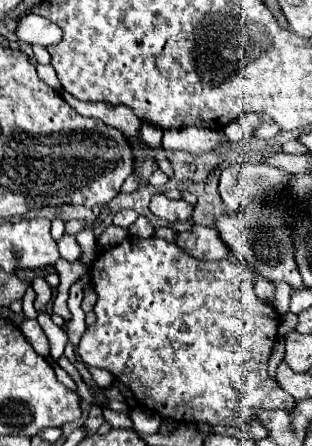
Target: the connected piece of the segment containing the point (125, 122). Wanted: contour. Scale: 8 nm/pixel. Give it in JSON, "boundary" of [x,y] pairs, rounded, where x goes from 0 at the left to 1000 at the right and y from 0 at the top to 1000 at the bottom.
{"boundary":[[[192,202],[192,215],[250,256],[282,260],[282,265],[321,265],[333,278],[385,287],[404,309],[436,309],[449,296],[442,260],[417,242],[397,242],[397,233],[359,238],[359,233],[321,233],[321,229],[263,229],[263,224],[244,224],[237,215],[218,215],[218,206],[205,206],[205,202]]]}

